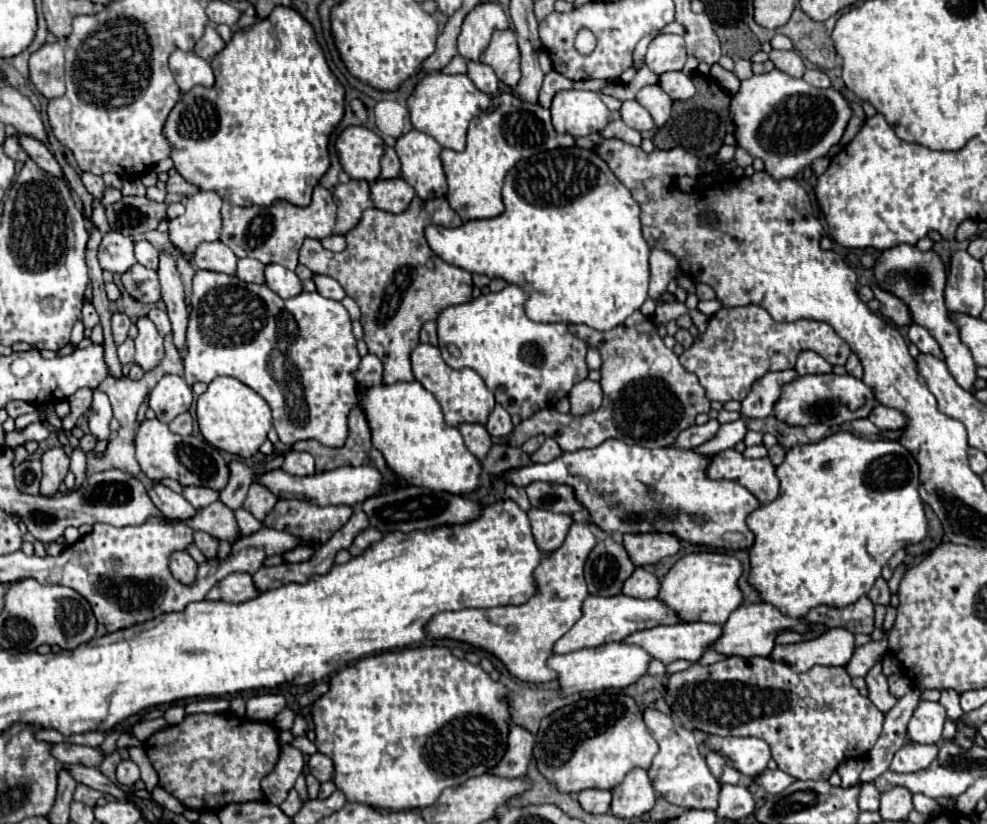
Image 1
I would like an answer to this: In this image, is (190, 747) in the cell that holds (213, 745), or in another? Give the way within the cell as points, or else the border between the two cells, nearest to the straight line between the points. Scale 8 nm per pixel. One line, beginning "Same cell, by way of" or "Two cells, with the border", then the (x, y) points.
Same cell, by way of (214, 745), (215, 753)

